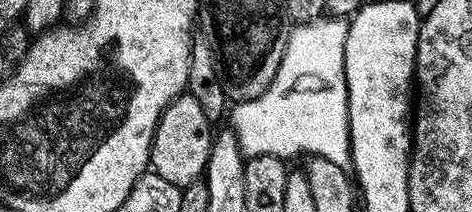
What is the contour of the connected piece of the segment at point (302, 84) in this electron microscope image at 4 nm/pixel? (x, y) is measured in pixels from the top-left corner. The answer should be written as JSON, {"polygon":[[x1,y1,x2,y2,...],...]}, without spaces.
{"polygon":[[343,18,328,21,328,24,315,26,320,28,312,27,308,36,288,39,285,58,269,90,252,100,238,101,230,109,229,128,239,139,244,157,250,158,264,151,263,132,291,132,292,138,303,144,308,154,335,162,344,169,351,164,347,79,343,73,343,44,347,40,348,21]]}

